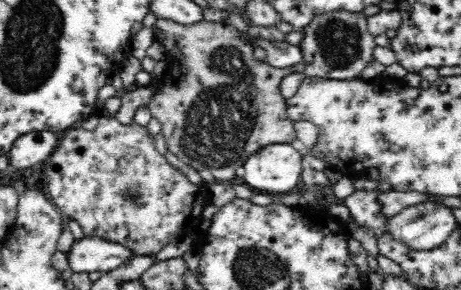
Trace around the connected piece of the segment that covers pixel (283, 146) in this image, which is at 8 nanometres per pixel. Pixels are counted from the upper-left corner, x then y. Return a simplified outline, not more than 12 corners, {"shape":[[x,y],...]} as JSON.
{"shape":[[272,143],[244,162],[255,192],[298,187],[305,164],[291,143]]}

